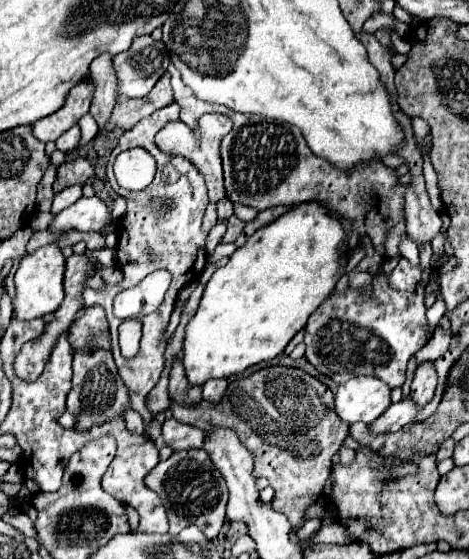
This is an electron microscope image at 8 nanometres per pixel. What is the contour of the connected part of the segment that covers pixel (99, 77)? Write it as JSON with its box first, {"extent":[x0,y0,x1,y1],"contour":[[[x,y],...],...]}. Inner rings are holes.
{"extent":[89,53,119,127],"contour":[[[103,53],[91,63],[91,79],[95,81],[95,97],[91,103],[89,113],[97,121],[99,127],[104,127],[111,119],[111,113],[117,105],[119,93],[117,93],[117,73],[111,63],[111,55]]]}

